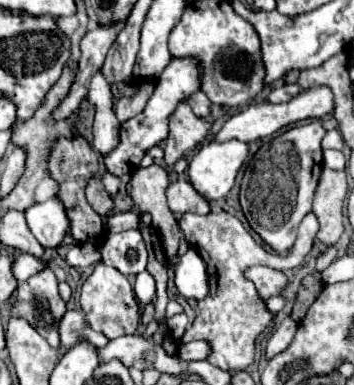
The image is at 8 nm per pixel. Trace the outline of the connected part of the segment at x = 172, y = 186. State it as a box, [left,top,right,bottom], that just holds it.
[165,179,209,215]

